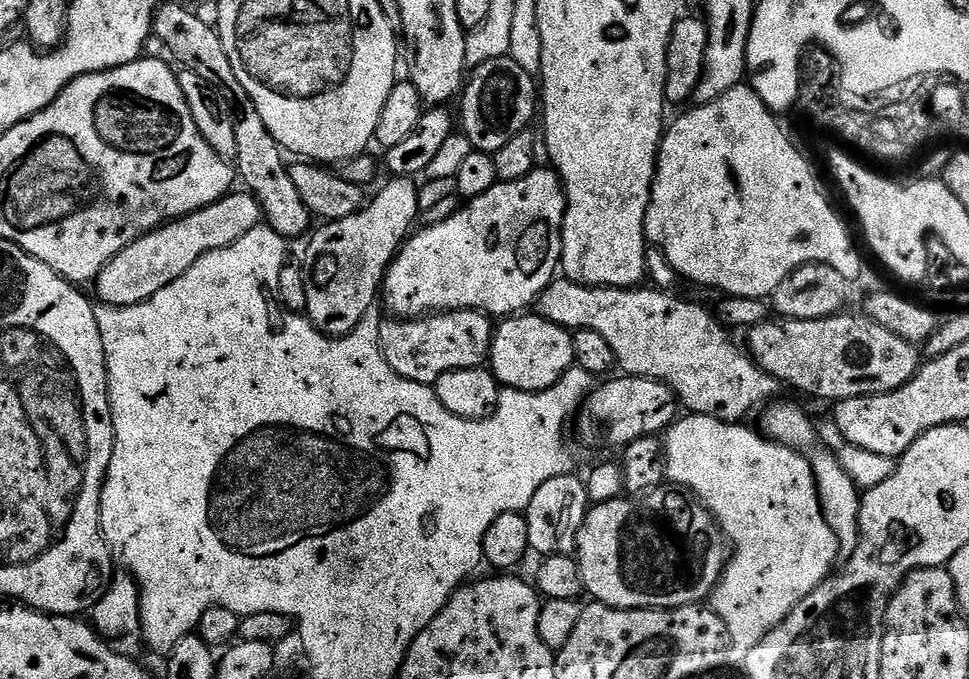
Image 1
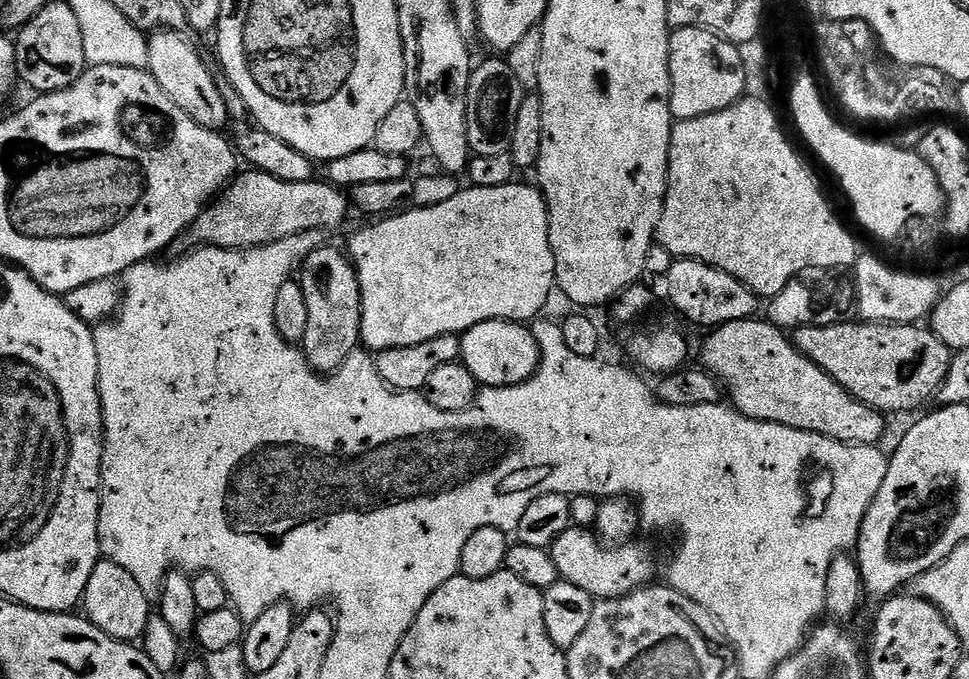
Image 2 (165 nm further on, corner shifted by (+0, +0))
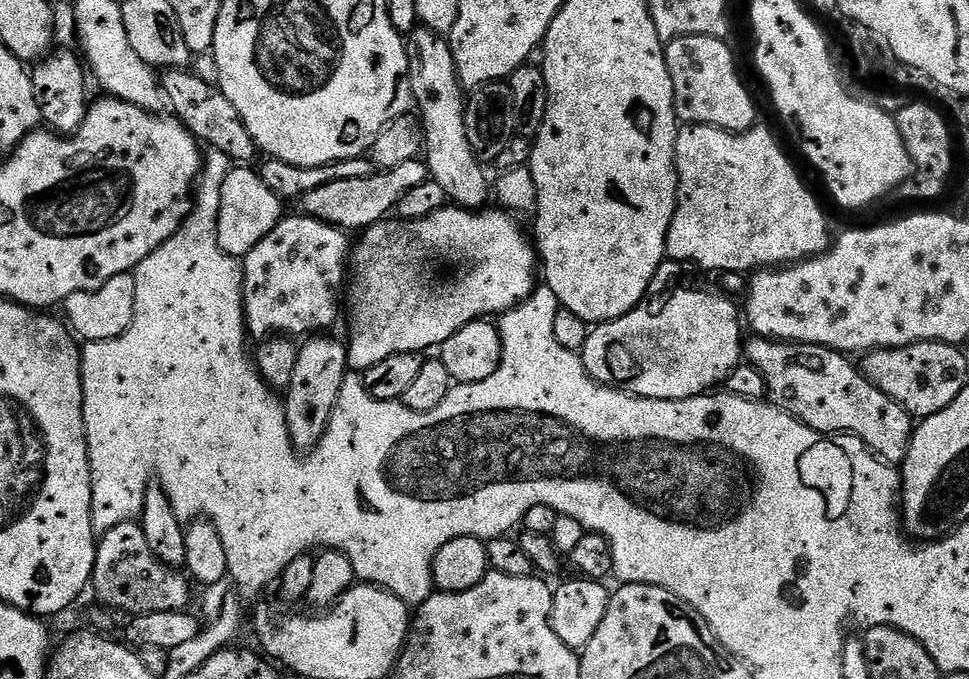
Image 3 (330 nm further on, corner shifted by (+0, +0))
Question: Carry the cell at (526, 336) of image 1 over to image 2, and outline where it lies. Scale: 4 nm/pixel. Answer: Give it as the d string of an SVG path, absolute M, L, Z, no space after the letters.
M487 320L478 322L460 336L460 360L474 374L477 385L486 388L509 388L531 378L540 369L540 343L534 338L531 327L515 320Z

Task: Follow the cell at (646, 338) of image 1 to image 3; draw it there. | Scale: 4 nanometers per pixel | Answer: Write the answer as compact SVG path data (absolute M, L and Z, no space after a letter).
M752 338L746 344L746 360L752 367L759 370L764 379L766 396L771 403L794 417L800 424L825 436L839 438L853 436L864 443L877 460L889 465L903 465L908 453L908 443L912 441L914 431L913 417L907 410L898 406L889 396L882 394L865 378L863 371L851 364L849 357L843 352L834 352L823 344L790 344L767 338Z

